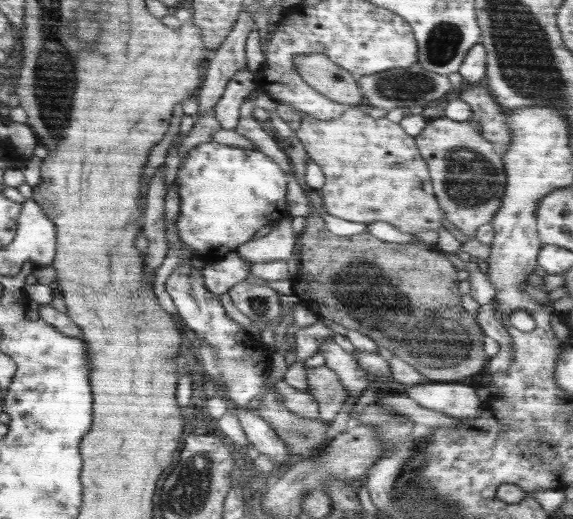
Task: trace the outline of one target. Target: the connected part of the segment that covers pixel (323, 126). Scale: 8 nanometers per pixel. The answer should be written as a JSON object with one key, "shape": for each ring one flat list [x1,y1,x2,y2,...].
{"shape":[[347,106,338,119,330,121,303,116,295,135,304,145,309,158,320,165,324,172,325,182,318,190,323,200,323,211,332,217,362,224,385,221,400,232,410,234,444,229,442,218,445,218,445,214,435,199,429,167,418,151,415,139,399,123,390,121,387,117,375,119,358,107]]}

